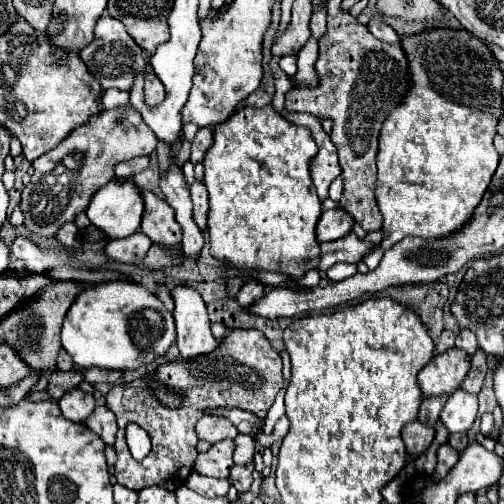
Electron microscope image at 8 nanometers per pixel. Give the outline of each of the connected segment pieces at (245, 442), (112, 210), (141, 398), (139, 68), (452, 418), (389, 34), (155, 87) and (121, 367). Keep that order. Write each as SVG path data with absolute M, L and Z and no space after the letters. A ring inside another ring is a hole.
M237 435L235 437L235 451L233 461L236 465L245 465L251 463L251 459L255 457L255 443L251 435Z
M131 179L109 181L87 207L89 221L109 239L123 239L139 231L143 201L139 187Z
M233 329L227 337L219 341L219 347L213 353L163 363L153 373L145 373L143 377L131 383L115 385L107 393L105 403L117 415L119 425L115 441L117 483L131 489L157 485L167 491L177 491L191 475L193 463L199 455L197 451L199 439L195 432L195 423L209 409L243 409L259 413L259 417L265 417L279 389L281 389L281 357L271 347L267 337L257 329ZM151 381L159 381L163 387L167 385L167 389L171 389L181 397L181 405L175 409L161 405L161 401L155 397L155 391L149 385ZM131 421L143 427L153 441L151 453L143 461L135 461L125 443L125 425Z
M101 15L97 25L95 25L95 41L87 45L79 57L85 61L89 67L91 75L101 83L103 89L117 87L117 89L131 89L135 75L145 73L147 69L147 55L145 51L133 41L133 37L125 31L123 23L111 15Z
M457 389L455 395L449 397L443 413L441 423L447 427L449 433L469 433L477 417L477 397L463 393Z
M373 19L367 27L369 27L369 31L371 31L377 39L381 39L381 41L385 41L385 43L391 43L391 45L401 45L401 43L399 43L401 37L399 37L387 23L383 23L381 19Z
M149 69L149 71L145 73L145 103L147 103L149 107L153 107L153 105L159 105L163 99L165 99L163 83L161 83L159 77Z
M127 279L95 283L91 285L91 289L85 289L67 311L67 317L61 329L63 349L71 355L73 363L83 369L99 367L99 369L111 369L111 371L135 371L143 365L153 363L157 357L163 357L173 343L175 343L173 315L145 285L127 281Z

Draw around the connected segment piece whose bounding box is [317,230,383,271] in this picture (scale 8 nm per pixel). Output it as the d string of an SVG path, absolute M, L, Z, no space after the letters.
M353 231L337 241L321 243L321 261L317 265L319 271L327 271L335 263L357 263L367 253L371 253L380 246L383 240L383 231L369 233L365 239L359 239Z

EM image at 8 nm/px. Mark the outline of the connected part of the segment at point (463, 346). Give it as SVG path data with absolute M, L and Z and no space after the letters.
M461 331L459 337L455 339L455 347L465 351L469 357L473 357L477 353L477 349L479 349L477 339L475 339L475 335L471 335L471 331Z

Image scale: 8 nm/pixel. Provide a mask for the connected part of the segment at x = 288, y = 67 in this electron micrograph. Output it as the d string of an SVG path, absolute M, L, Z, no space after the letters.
M283 56L280 59L279 67L287 73L287 77L289 77L289 79L293 79L293 77L295 77L295 73L297 73L297 57Z

